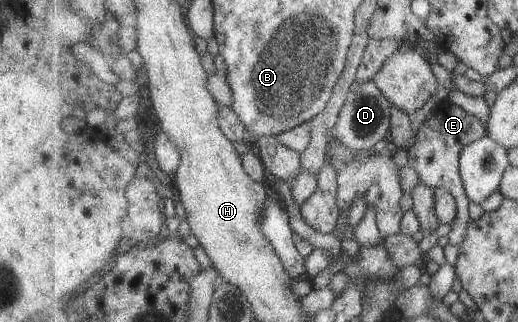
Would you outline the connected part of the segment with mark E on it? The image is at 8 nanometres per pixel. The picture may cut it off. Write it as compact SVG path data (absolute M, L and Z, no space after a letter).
M449 99L443 100L432 113L428 122L418 129L417 144L409 151L410 163L418 171L420 179L427 186L447 189L455 198L459 211L449 231L451 245L460 247L465 243L467 230L472 221L470 215L471 199L468 197L465 181L461 176L461 153L467 146L488 136L489 128L485 121L475 116L469 107L456 105Z

